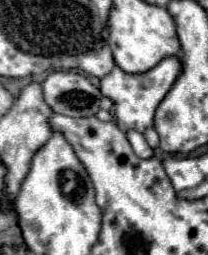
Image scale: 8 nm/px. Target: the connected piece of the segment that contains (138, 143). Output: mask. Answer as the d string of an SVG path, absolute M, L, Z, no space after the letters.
M129 131L127 133L127 139L129 139L129 143L131 143L131 147L133 147L133 151L135 151L137 157L141 157L141 159L153 157L153 149L147 145L147 141L145 141L145 137L141 133Z

